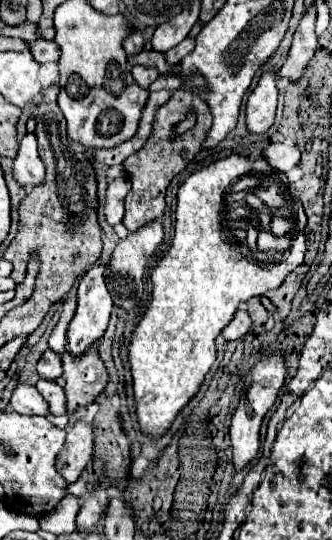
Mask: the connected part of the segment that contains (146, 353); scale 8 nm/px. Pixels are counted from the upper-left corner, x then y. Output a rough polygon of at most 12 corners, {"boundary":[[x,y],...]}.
{"boundary":[[232,154],[178,188],[174,240],[128,346],[142,430],[164,434],[238,306],[304,262],[252,262],[222,224]]}

